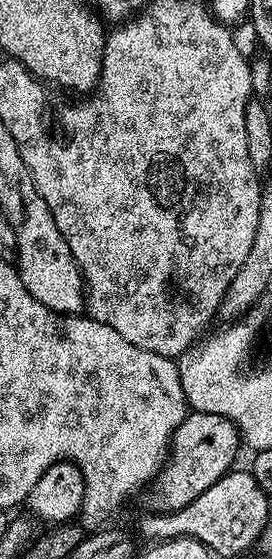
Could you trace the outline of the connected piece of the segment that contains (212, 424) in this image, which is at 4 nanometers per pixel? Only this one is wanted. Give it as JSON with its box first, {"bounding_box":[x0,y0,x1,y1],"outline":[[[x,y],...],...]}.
{"bounding_box":[152,411,242,512],"outline":[[[190,411],[173,435],[171,459],[152,481],[152,507],[158,512],[175,512],[187,506],[230,472],[237,447],[241,448],[242,444],[236,425],[226,417]]]}

